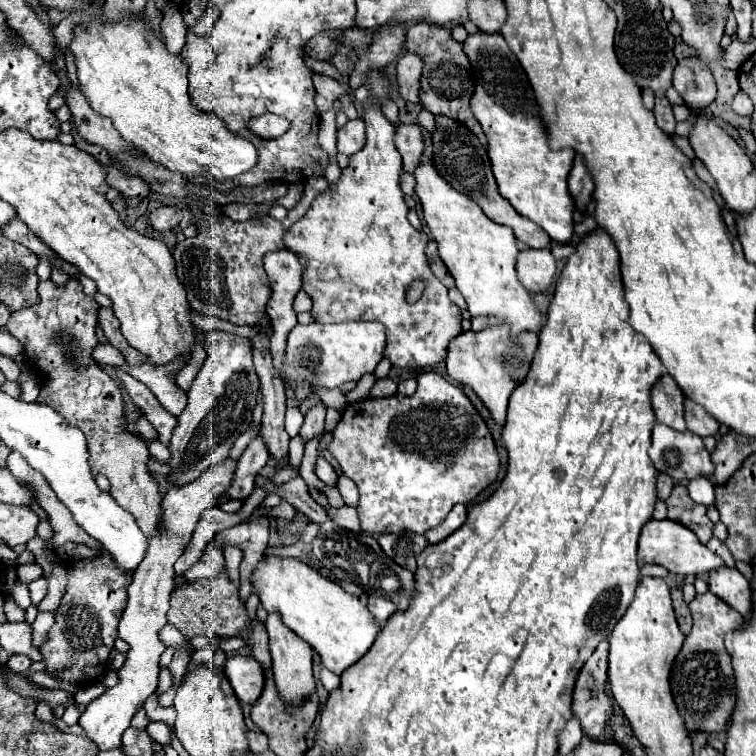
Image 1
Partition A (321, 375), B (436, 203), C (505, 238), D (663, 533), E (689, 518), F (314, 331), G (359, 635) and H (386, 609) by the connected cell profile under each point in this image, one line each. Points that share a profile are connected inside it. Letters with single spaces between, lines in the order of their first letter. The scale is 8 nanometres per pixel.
A F
B C
D
E
G
H

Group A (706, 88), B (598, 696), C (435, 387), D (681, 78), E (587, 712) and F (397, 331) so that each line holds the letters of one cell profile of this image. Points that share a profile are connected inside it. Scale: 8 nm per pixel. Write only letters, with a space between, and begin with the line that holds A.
A D
B E
C
F

